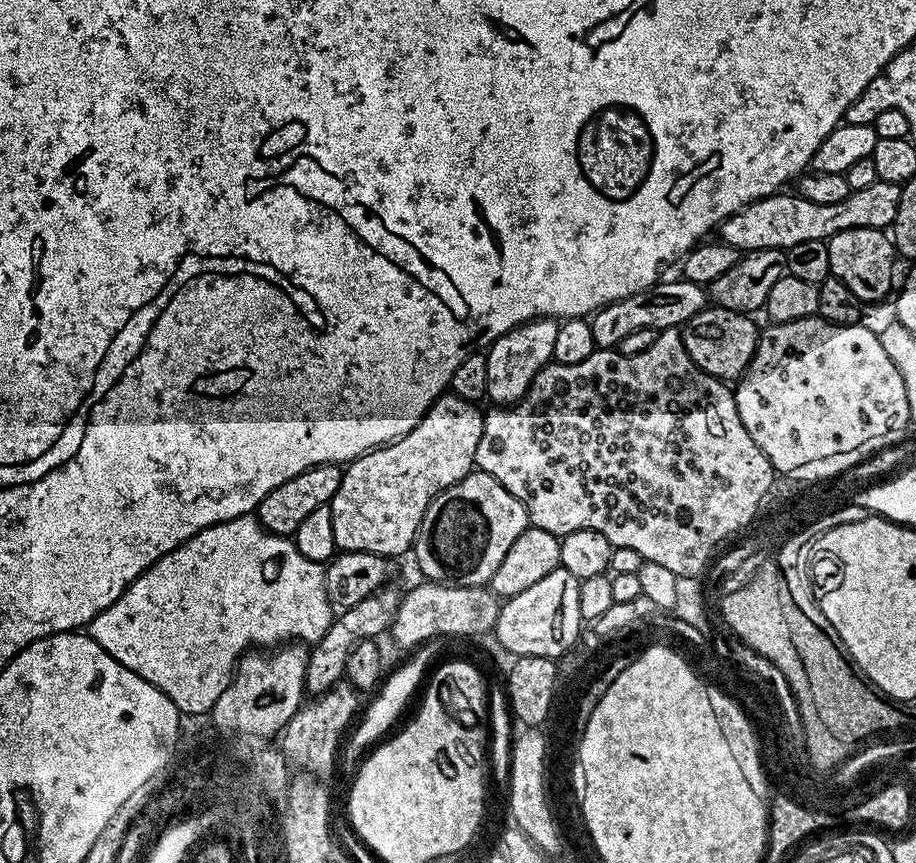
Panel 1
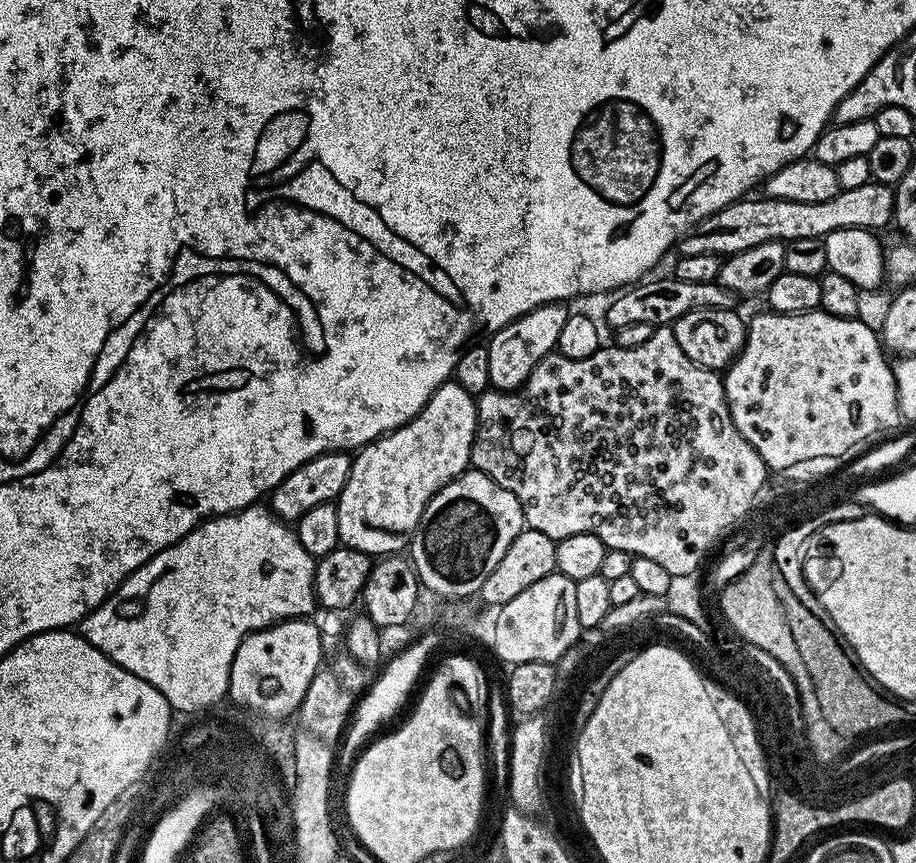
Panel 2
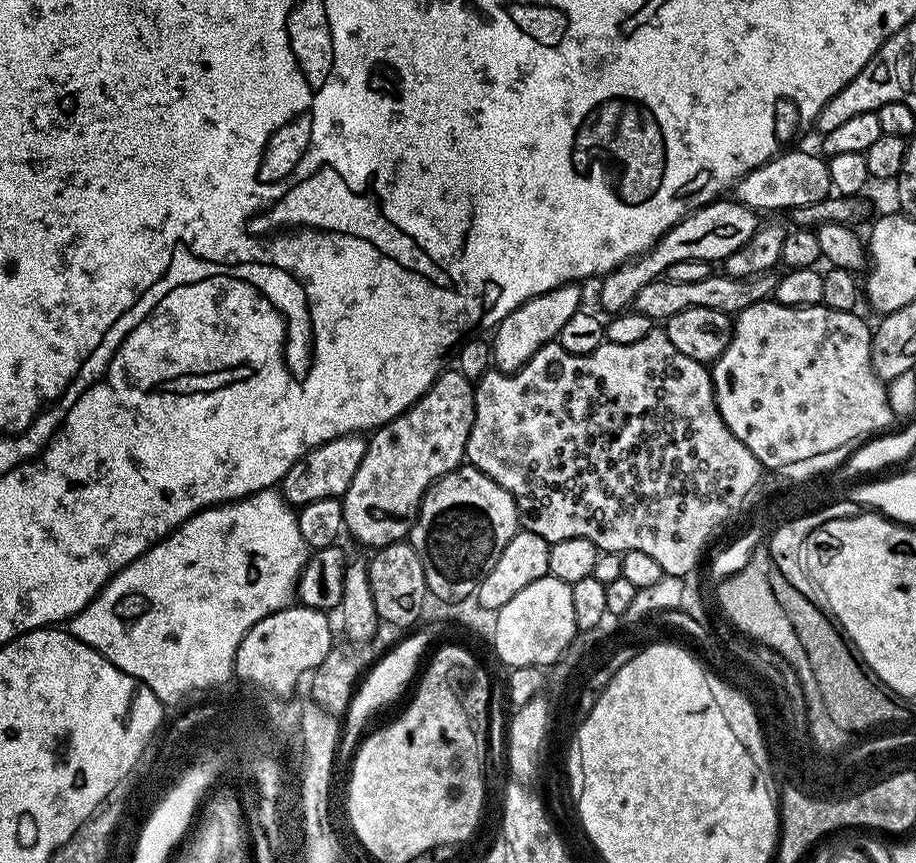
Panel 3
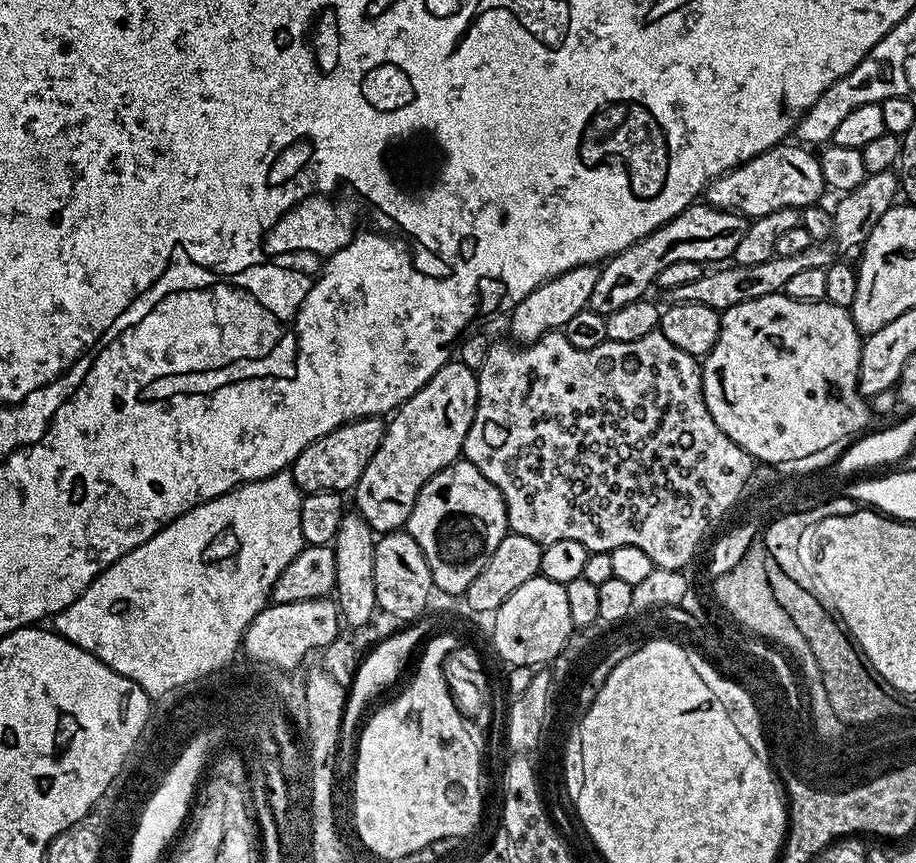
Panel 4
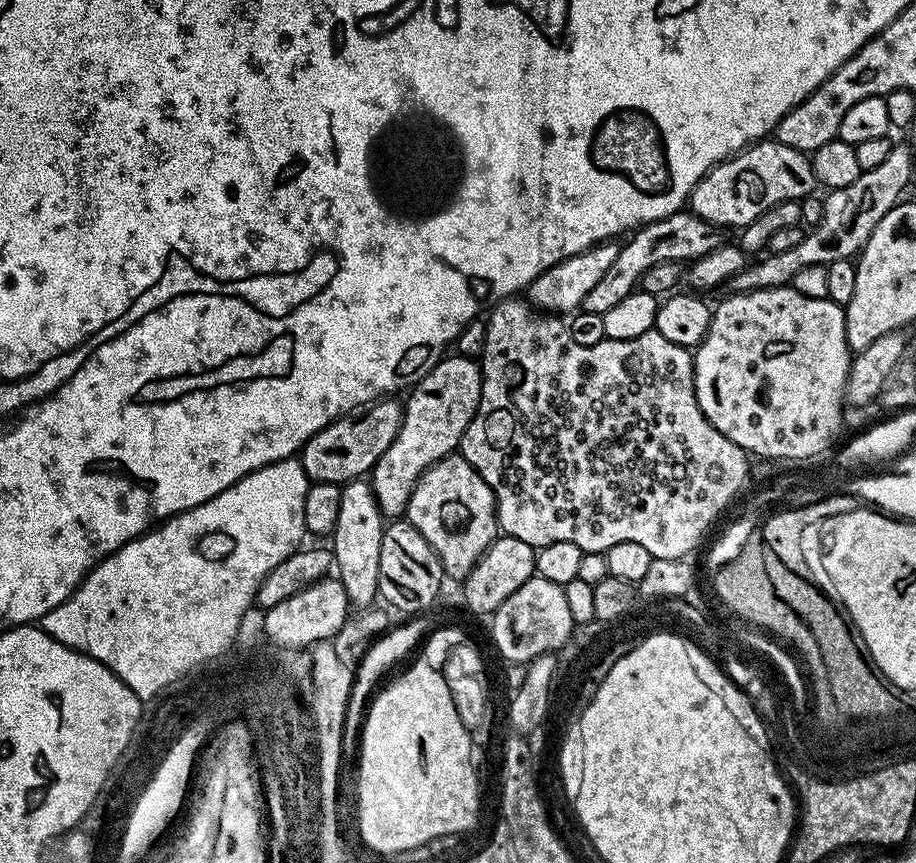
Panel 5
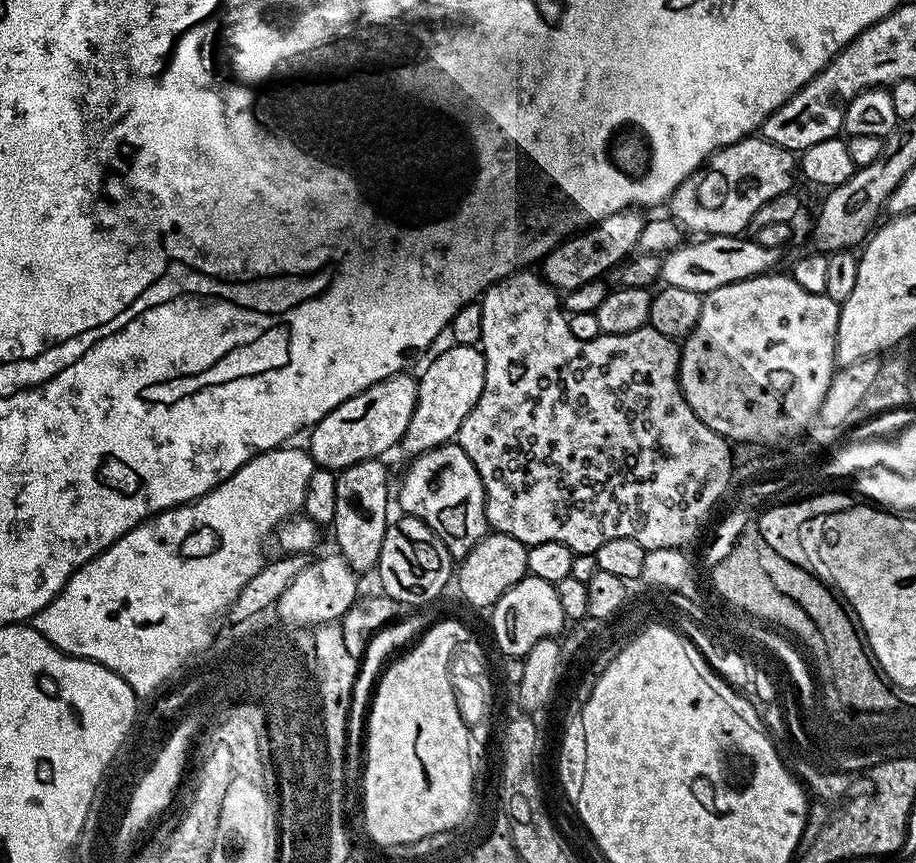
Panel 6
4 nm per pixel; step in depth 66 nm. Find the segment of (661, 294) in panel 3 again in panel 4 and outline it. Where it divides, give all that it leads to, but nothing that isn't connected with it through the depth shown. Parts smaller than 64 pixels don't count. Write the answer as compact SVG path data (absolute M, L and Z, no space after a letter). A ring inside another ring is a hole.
M813 246L804 250L802 254L794 256L771 256L766 262L758 262L755 266L734 263L716 266L705 271L704 275L699 276L694 282L686 282L686 286L671 289L670 296L677 304L698 302L702 306L710 306L714 311L722 313L730 306L738 306L738 302L750 302L750 298L766 298L766 294L783 292L786 282L790 282L790 278L802 270L827 268L833 263L834 256L831 256L824 248L826 247Z

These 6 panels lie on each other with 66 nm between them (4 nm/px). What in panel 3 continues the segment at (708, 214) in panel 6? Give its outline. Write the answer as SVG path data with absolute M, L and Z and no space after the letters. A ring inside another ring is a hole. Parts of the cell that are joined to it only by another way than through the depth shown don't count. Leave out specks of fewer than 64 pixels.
M792 150L781 151L762 166L747 172L741 180L737 180L734 185L735 199L739 200L741 204L745 204L747 208L755 208L757 213L765 214L764 212L780 212L783 208L785 210L805 208L811 204L822 202L833 195L830 170L827 159L823 155L817 154L815 151L813 151L814 153L788 151Z

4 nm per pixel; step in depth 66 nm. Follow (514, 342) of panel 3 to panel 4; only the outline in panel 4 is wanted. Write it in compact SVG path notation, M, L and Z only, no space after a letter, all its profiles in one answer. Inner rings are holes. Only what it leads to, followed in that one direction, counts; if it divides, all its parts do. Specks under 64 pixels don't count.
M583 264L574 270L558 274L553 280L539 284L530 294L526 294L526 298L522 298L522 302L518 302L516 307L511 309L507 317L508 328L513 336L511 339L517 345L523 346L533 344L548 332L563 329L564 324L570 322L570 318L574 318L574 314L588 307L588 299L590 294L594 294L594 282L598 282L599 273L599 267Z

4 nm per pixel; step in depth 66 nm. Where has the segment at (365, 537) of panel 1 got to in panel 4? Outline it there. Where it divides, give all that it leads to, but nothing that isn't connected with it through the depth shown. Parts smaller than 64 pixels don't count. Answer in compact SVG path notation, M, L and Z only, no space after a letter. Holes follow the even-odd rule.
M449 359L438 374L430 378L430 382L423 384L405 404L391 413L382 442L378 450L374 450L374 458L370 458L366 470L362 470L362 478L354 489L355 511L364 518L373 533L403 529L424 483L461 459L466 434L476 413L476 377L477 373L461 364L459 359Z

